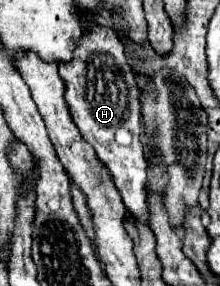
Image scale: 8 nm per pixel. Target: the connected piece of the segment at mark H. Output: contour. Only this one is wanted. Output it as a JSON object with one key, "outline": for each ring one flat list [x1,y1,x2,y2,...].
{"outline":[[93,26,91,32,83,32,75,48,75,58,67,62,67,66,59,66,59,74,65,80,65,100,81,136,93,146,97,158,111,172,113,184,127,210,147,222,147,160,141,144,139,86,127,62,123,42,115,38,115,30]]}

